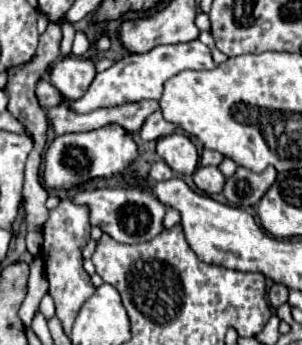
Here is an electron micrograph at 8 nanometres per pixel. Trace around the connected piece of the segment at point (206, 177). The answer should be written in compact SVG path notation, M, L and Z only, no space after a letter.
M199 166L193 174L193 182L199 190L207 192L207 194L217 194L223 190L225 186L225 176L221 174L221 170L217 166Z

